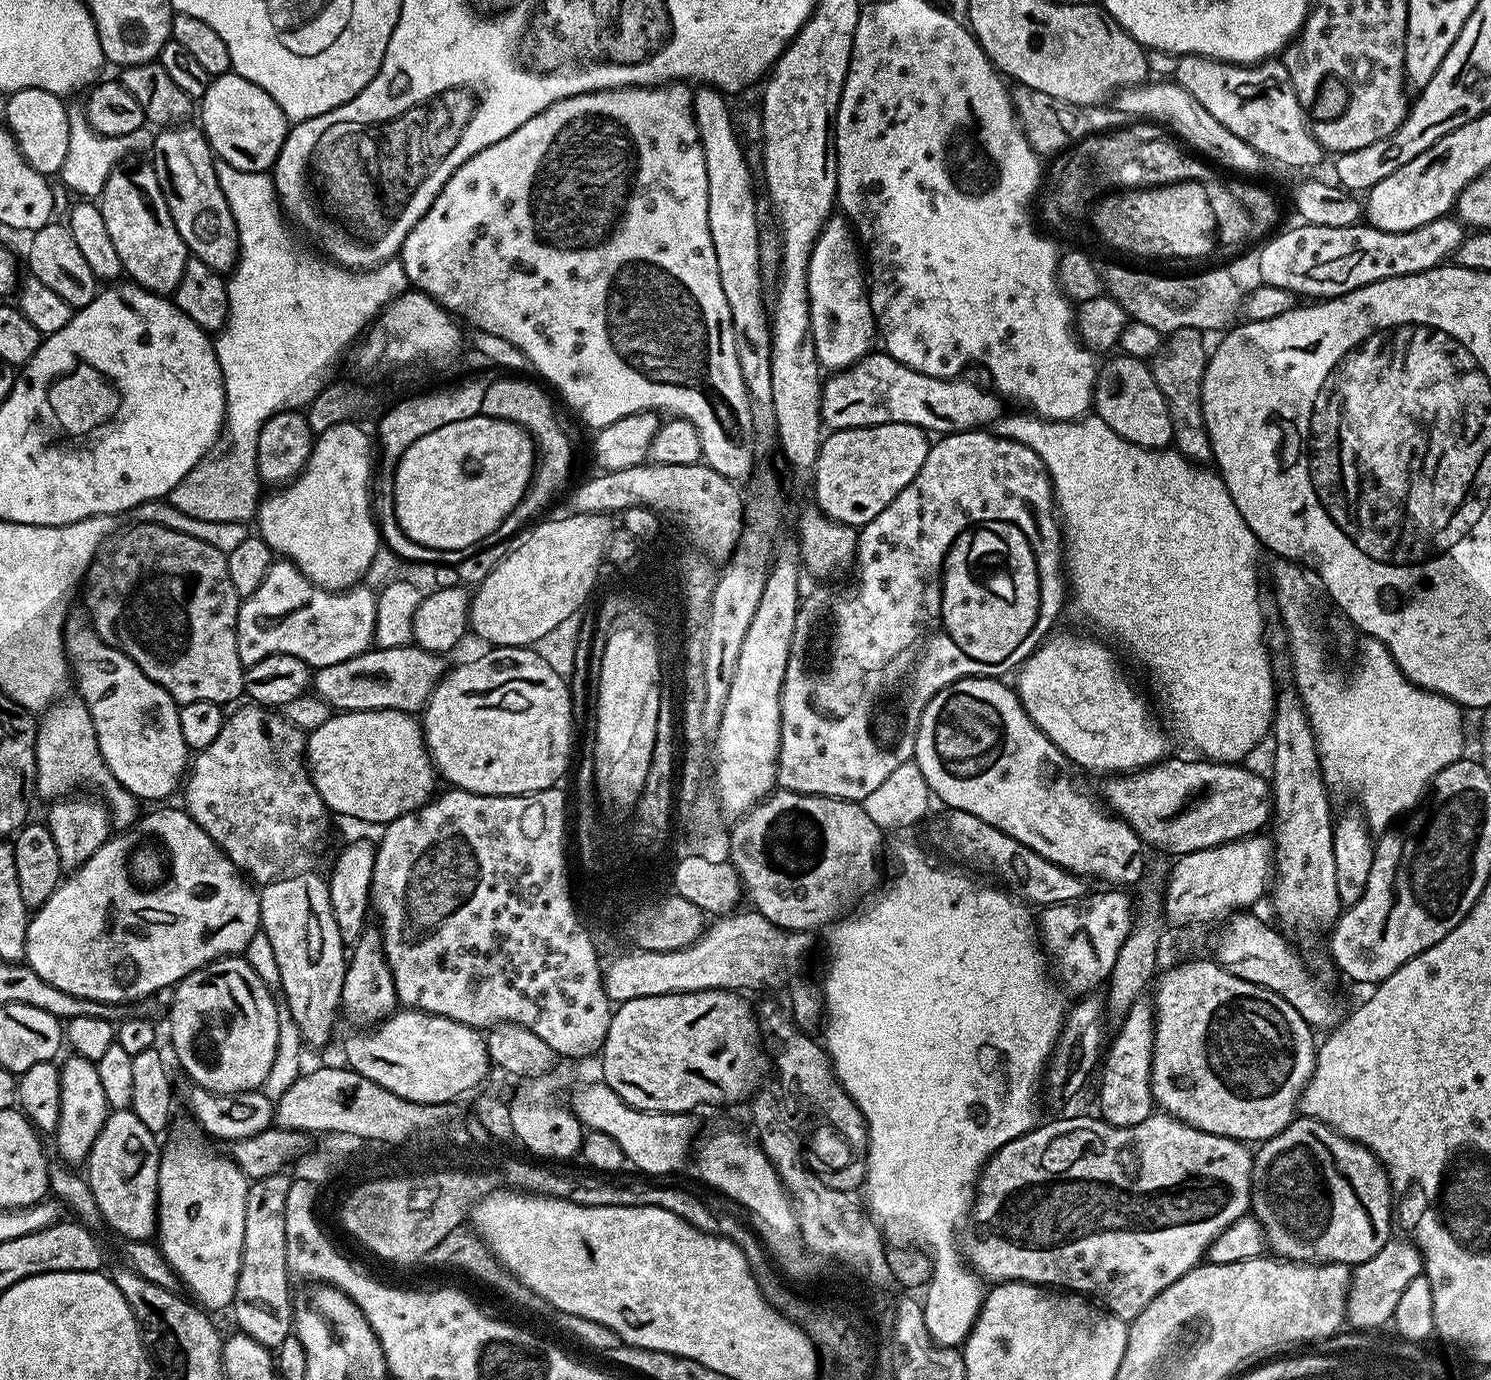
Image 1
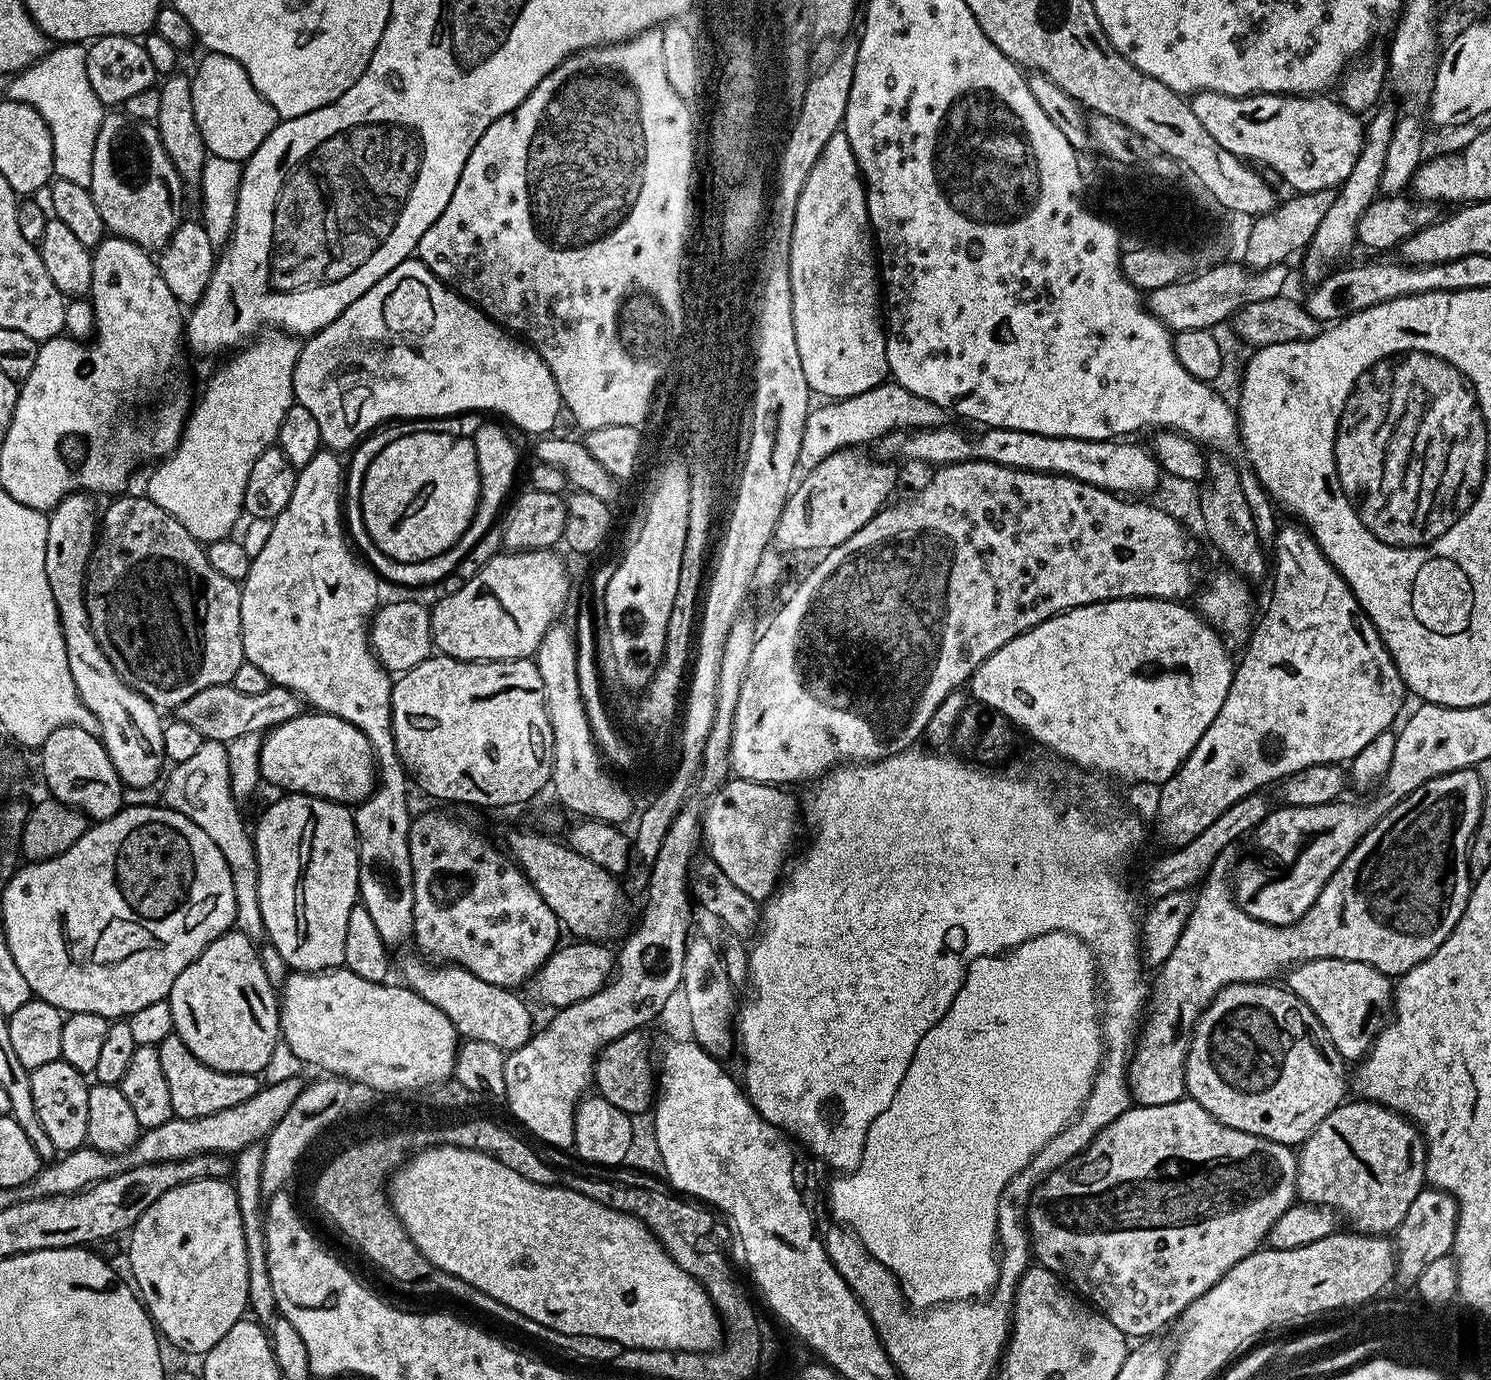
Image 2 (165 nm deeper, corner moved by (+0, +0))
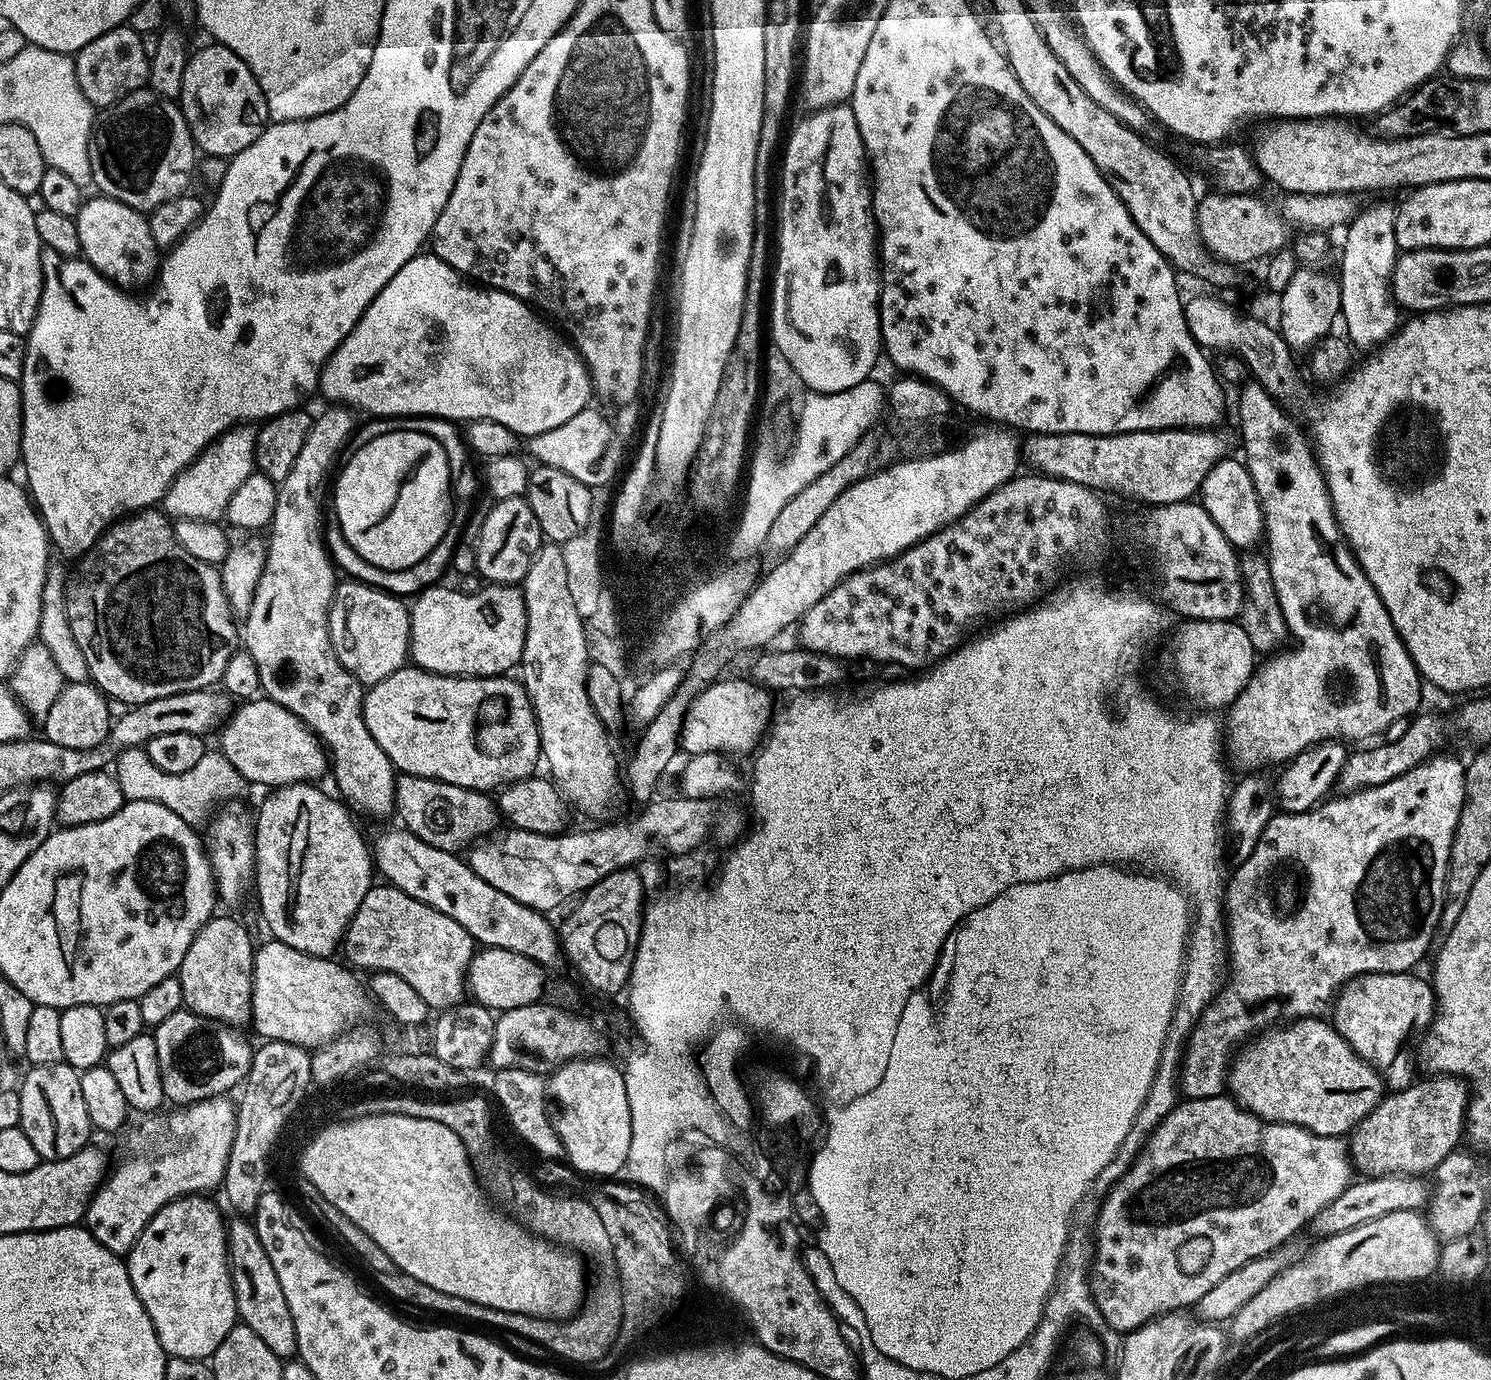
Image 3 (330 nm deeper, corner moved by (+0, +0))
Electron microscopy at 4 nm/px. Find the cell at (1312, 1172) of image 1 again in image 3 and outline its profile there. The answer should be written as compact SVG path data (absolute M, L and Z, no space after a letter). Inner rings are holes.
M1432 1074L1429 1080L1417 1079L1401 1092L1389 1091L1370 1110L1366 1118L1356 1125L1350 1133L1350 1155L1357 1173L1369 1176L1424 1176L1435 1173L1438 1162L1446 1158L1446 1154L1457 1151L1456 1144L1466 1132L1466 1117L1470 1088L1459 1076Z

